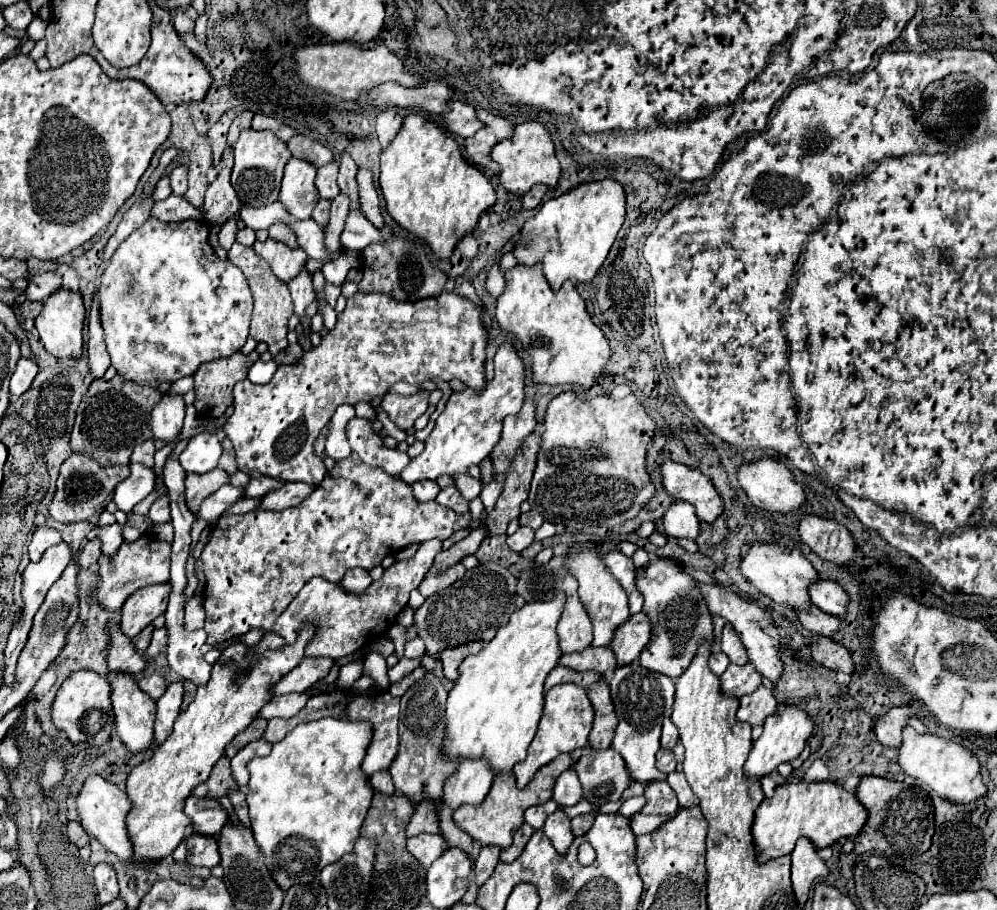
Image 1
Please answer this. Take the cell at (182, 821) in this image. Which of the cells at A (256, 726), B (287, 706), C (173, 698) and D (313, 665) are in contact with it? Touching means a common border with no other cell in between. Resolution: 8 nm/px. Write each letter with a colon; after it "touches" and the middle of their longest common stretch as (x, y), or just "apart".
A: touches (238, 733)
B: touches (263, 705)
C: touches (171, 731)
D: touches (283, 675)

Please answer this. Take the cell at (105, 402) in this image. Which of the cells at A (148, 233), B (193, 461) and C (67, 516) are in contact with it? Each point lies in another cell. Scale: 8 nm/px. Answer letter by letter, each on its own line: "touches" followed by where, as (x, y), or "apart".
A: touches (134, 381)
B: apart
C: touches (98, 462)

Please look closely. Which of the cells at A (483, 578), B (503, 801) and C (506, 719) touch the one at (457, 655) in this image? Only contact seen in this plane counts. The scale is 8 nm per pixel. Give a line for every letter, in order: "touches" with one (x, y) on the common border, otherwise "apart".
A: touches (460, 645)
B: apart
C: touches (464, 659)

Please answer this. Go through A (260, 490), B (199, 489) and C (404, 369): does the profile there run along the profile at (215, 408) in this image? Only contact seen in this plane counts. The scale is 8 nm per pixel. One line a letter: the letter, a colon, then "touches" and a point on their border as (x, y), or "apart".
A: apart
B: apart
C: touches (233, 389)

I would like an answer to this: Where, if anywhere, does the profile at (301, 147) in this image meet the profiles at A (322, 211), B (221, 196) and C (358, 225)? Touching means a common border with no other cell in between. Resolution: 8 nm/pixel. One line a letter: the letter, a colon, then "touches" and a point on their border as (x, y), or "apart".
A: apart
B: apart
C: apart

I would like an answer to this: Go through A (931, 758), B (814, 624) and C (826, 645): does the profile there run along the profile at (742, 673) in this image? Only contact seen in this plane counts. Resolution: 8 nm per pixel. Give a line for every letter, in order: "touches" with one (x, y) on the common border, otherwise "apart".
A: apart
B: apart
C: apart

